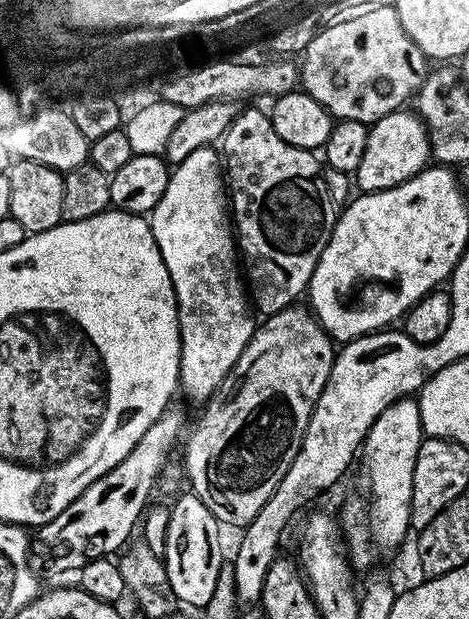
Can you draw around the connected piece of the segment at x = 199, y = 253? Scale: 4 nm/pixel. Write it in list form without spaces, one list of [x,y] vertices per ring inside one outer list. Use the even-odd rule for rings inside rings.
[[[207,147],[192,151],[188,159],[173,166],[168,187],[164,187],[164,195],[160,195],[160,203],[156,203],[156,207],[148,215],[148,220],[152,235],[156,239],[156,247],[164,259],[164,267],[168,267],[178,304],[178,326],[182,344],[178,383],[181,392],[186,392],[188,400],[206,403],[222,386],[222,380],[230,374],[236,359],[244,355],[244,347],[248,347],[256,328],[252,301],[244,284],[243,270],[240,268],[236,230],[232,224],[231,210],[228,208],[224,165],[217,148]]]

